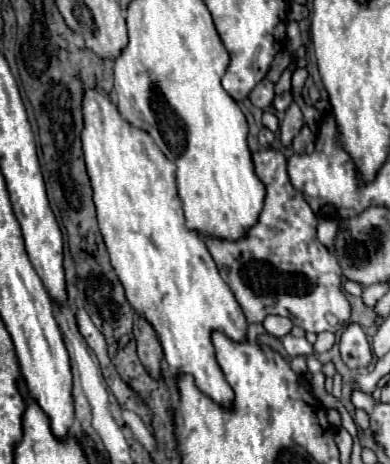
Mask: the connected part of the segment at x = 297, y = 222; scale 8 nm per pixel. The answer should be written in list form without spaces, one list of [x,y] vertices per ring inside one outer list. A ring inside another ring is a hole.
[[[265,148],[253,154],[253,164],[255,164],[257,176],[267,188],[265,206],[263,206],[259,222],[251,228],[251,232],[243,240],[237,240],[237,242],[227,242],[227,240],[217,240],[217,238],[205,240],[219,268],[219,274],[227,282],[231,292],[235,294],[249,324],[263,322],[263,318],[269,314],[281,314],[281,316],[291,318],[295,326],[303,330],[311,330],[315,334],[323,330],[337,332],[343,324],[349,322],[349,316],[351,316],[349,302],[341,292],[343,276],[341,276],[337,256],[329,254],[329,250],[317,240],[317,216],[311,210],[311,206],[303,200],[303,194],[291,186],[286,157],[279,150]],[[329,314],[335,318],[335,322],[329,322]]]

